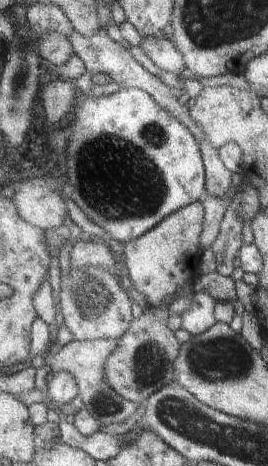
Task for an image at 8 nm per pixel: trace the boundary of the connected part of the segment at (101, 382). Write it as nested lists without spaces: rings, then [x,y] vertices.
[[[118,339],[75,340],[66,347],[62,347],[62,350],[48,361],[53,374],[65,371],[70,372],[76,378],[79,397],[82,398],[90,414],[100,422],[102,430],[110,424],[122,424],[132,419],[134,412],[140,407],[140,404],[128,401],[120,394],[116,394],[104,378],[104,366],[110,354],[114,354],[114,348],[118,348]]]

